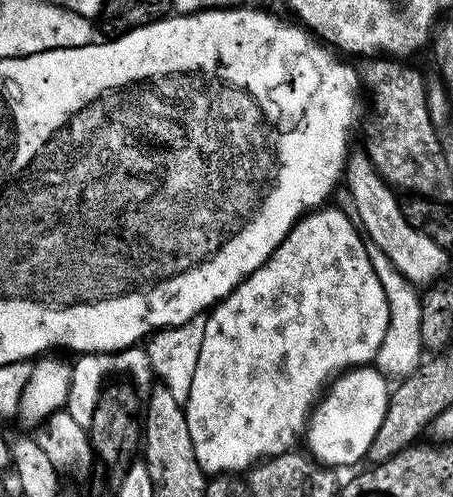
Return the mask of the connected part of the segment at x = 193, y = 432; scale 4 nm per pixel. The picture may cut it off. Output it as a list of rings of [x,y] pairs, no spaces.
[[[327,205],[322,209],[315,209],[304,214],[292,227],[291,232],[283,238],[281,245],[271,254],[271,258],[252,275],[248,275],[243,282],[238,283],[232,291],[228,291],[227,296],[215,304],[206,316],[205,337],[199,348],[185,410],[189,437],[193,437],[193,453],[197,453],[197,461],[203,466],[208,476],[243,473],[254,467],[256,463],[270,459],[272,455],[280,455],[292,450],[296,446],[295,438],[298,435],[300,438],[304,434],[311,413],[331,380],[354,368],[374,364],[377,349],[381,349],[381,341],[385,341],[385,329],[389,325],[389,305],[385,297],[385,289],[371,264],[371,251],[360,228],[353,222],[352,216],[350,214],[347,216],[345,212],[331,206]]]

